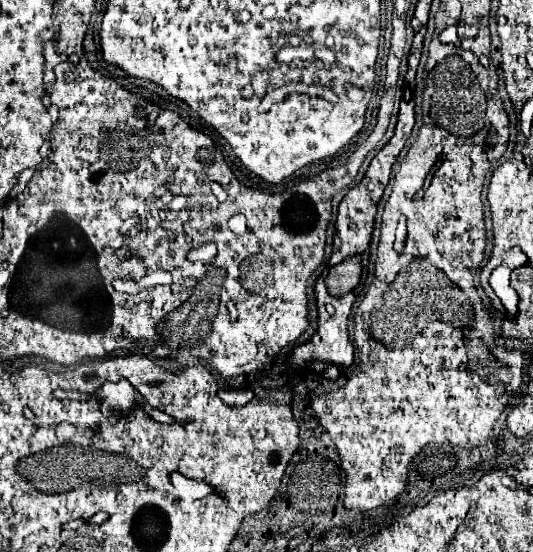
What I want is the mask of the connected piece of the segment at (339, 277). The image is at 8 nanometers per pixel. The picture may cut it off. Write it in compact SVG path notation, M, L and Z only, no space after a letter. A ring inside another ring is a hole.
M352 256L352 258L344 258L340 264L336 264L334 268L330 268L328 276L326 276L326 286L330 290L332 296L340 298L348 292L352 292L362 276L362 262L360 256Z

